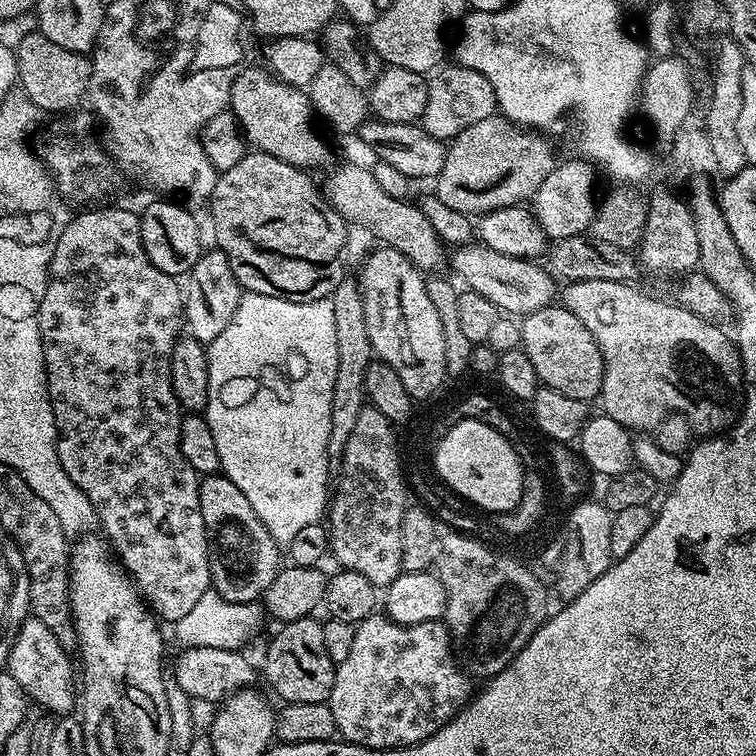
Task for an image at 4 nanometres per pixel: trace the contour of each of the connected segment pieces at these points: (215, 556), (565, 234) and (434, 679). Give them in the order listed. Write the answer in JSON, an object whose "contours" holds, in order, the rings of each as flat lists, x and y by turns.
{"contours":[[[223,474,203,477,198,490,198,506,202,506,202,522,208,531,208,561,211,587,225,604,250,604,259,601,274,582,282,567,282,548,262,526,254,506,246,502,246,494]],[[570,158,566,164,557,163,552,172,538,186,538,190,530,201,530,212,535,217,549,241,555,242,562,238,574,238,585,235,592,227,592,219,596,213,597,197,592,197,596,188,598,172,587,160]],[[373,614,356,625,350,654,336,665,334,690,330,690,326,703,334,714,339,739,367,748,401,748,421,744,430,734,442,730,473,695,471,682,469,673,460,667,452,651,448,627,443,622,406,625,394,622,386,614]]]}

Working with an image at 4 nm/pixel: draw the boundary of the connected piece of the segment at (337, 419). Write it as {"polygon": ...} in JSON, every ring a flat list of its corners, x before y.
{"polygon":[[351,278,341,280,339,286,332,291,330,299,334,306,334,334,338,337,338,378,334,378,328,458,332,462,340,462,356,420,366,407,364,378,369,365,374,362,374,353,370,346,370,334,366,334,366,310,357,281]]}

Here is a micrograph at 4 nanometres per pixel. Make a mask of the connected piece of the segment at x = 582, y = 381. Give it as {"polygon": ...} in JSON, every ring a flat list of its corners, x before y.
{"polygon":[[551,304,523,317,521,321,521,348,530,358,537,379,547,388,558,390,568,398,590,402,600,394,604,363,593,335,576,315,560,304]]}

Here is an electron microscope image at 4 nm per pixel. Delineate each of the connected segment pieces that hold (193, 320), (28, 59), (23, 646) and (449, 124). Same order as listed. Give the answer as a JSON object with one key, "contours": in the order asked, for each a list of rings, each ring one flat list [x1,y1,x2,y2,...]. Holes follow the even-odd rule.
{"contours":[[[218,250,201,251,198,262,186,274,186,283,183,285,184,294,184,324,187,335,202,345,210,345,226,326,230,326,230,318,234,318,234,310,238,310,238,302,242,289,238,278,234,278,234,270,230,270,230,262,226,254]],[[38,30,26,33,17,44,14,44,14,51,17,62,16,78,19,87,24,87,21,88,23,95,28,96,30,102,34,102,34,106,40,108,41,113,68,114,81,107,80,99,83,101,88,95,92,72,92,61,85,53,66,50,66,46,58,46,58,42,50,42,50,38,46,38]],[[29,618,19,625,16,641,11,641,8,650,7,671,22,686,29,701,35,702,49,714,68,714,72,703,78,700,78,672,72,669,69,649,54,638,42,621],[60,712,60,713,56,713]],[[453,63,451,67,441,67,429,79,426,110,422,117,423,128,436,140,445,142,451,142,455,136,462,134,466,126,474,126,474,122,482,122,482,118,490,118,498,112,494,86,490,86,481,72,463,68,458,63]]]}

